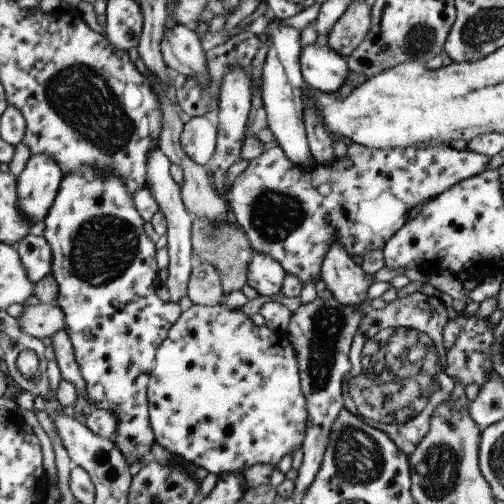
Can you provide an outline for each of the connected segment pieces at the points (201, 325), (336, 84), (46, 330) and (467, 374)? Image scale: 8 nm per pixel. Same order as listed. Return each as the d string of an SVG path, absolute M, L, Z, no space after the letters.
M221 303L217 306L203 306L193 304L189 310L182 311L175 326L171 328L162 347L159 348L154 363L154 372L151 375L150 390L150 422L154 428L157 443L168 448L173 455L183 461L193 463L199 468L205 468L218 477L225 472L244 472L255 464L271 464L279 466L279 462L287 456L297 452L303 446L307 432L307 397L303 394L303 385L300 377L298 356L294 345L288 335L274 331L266 324L257 326L251 316L244 314L241 309L233 309L227 304Z
M309 44L301 53L306 86L325 94L335 94L351 72L346 62L327 45Z
M39 303L25 307L17 318L21 330L35 338L53 338L57 331L65 329L65 312L55 303Z
M463 313L457 314L453 319L448 319L444 324L442 330L442 343L445 354L442 360L442 369L449 378L458 380L459 384L467 386L468 384L475 384L481 388L487 382L487 374L495 374L491 368L491 342L493 342L493 328L495 324L489 322L489 318L479 318L476 314L465 316Z

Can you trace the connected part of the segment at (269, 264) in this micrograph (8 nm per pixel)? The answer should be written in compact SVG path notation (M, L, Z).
M256 254L253 262L249 264L248 284L259 295L273 297L281 294L287 273L282 262L272 256Z

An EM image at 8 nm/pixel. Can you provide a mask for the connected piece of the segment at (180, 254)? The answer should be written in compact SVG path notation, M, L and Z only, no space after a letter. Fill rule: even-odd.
M153 148L151 156L147 160L147 183L150 186L152 196L158 203L159 210L165 214L168 224L168 233L166 238L166 246L169 254L169 278L165 281L167 283L168 292L170 294L170 301L180 303L181 298L185 298L189 292L189 281L193 270L193 253L194 248L192 244L192 228L194 219L189 216L189 211L185 206L182 197L182 186L179 186L173 176L171 176L171 162L167 155L160 148Z

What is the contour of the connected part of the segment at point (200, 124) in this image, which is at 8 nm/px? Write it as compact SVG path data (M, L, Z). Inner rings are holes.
M191 117L181 134L185 152L197 164L206 167L213 159L218 144L218 126L214 117Z

